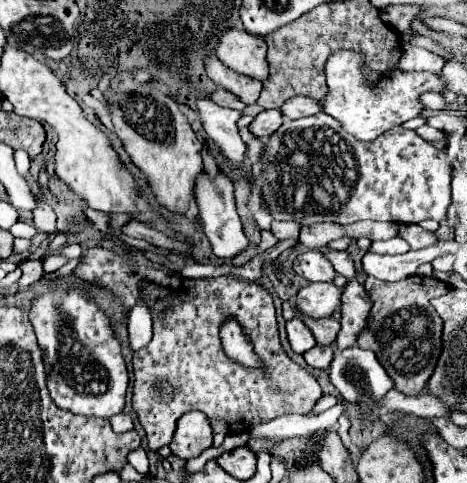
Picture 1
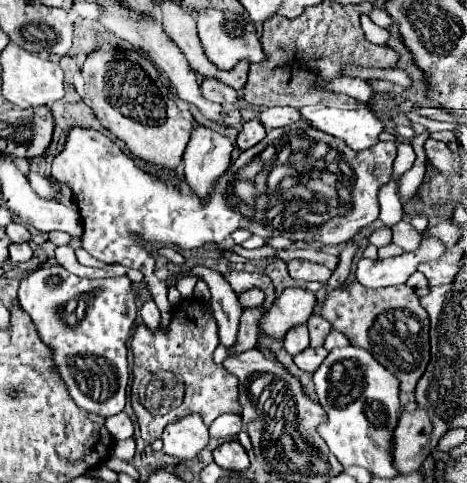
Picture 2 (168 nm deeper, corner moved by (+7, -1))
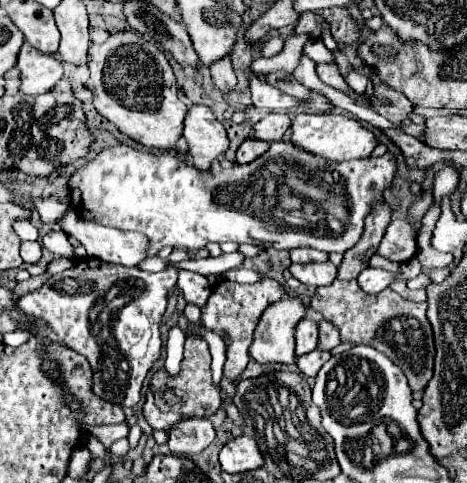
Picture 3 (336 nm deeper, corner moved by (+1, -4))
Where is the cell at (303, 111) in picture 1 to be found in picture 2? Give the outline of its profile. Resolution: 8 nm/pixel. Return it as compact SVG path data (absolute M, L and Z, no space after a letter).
M269 107L259 113L259 119L265 127L287 127L301 119L301 113L293 107Z

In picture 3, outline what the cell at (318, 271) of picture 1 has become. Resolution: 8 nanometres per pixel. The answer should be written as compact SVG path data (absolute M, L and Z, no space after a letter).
M331 262L323 264L291 264L291 274L305 286L329 286L337 278L337 266Z

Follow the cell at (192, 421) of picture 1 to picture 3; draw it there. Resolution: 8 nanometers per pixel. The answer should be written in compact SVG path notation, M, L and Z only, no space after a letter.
M187 418L169 430L169 448L173 454L199 454L215 438L215 430L207 418Z

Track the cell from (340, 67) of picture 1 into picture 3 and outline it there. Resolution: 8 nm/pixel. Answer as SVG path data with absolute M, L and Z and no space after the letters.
M297 114L291 120L291 128L285 140L289 140L293 146L299 146L305 152L311 152L331 162L369 158L373 148L377 146L375 136L347 114Z

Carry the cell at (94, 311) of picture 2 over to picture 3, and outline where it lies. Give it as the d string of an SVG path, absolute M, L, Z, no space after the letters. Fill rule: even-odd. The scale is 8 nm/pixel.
M239 252L219 258L195 258L167 266L161 272L145 272L127 266L99 262L97 258L75 258L75 268L49 278L39 290L17 300L19 308L43 320L59 340L83 354L93 368L93 392L103 400L115 400L119 406L135 406L147 372L161 356L161 318L167 308L167 290L177 284L177 270L193 270L201 276L221 276L231 268L239 268L243 256ZM93 282L93 288L87 284ZM109 340L115 340L117 348Z

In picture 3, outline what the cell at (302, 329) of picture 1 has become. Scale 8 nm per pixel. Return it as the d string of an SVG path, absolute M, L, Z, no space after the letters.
M303 318L295 328L295 354L303 356L317 348L317 324L311 318Z

